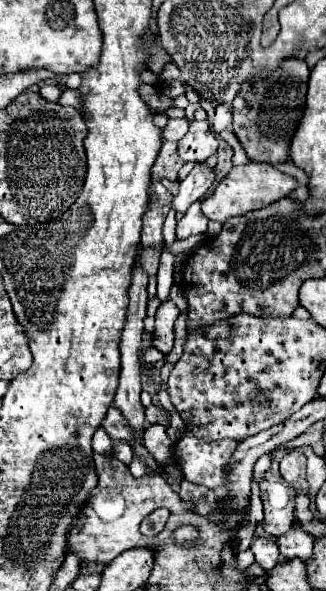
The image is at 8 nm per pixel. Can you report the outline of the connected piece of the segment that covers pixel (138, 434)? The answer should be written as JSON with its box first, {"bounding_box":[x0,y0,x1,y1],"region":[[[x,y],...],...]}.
{"bounding_box":[101,405,145,443],"region":[[[115,405],[109,407],[109,411],[107,411],[107,415],[105,415],[105,419],[103,419],[101,425],[103,425],[103,429],[109,433],[109,437],[111,437],[113,441],[133,443],[133,441],[141,439],[143,433],[145,433],[145,429],[141,429],[141,431],[131,429],[131,425],[127,423],[127,419],[123,417],[123,413],[121,413]]]}

